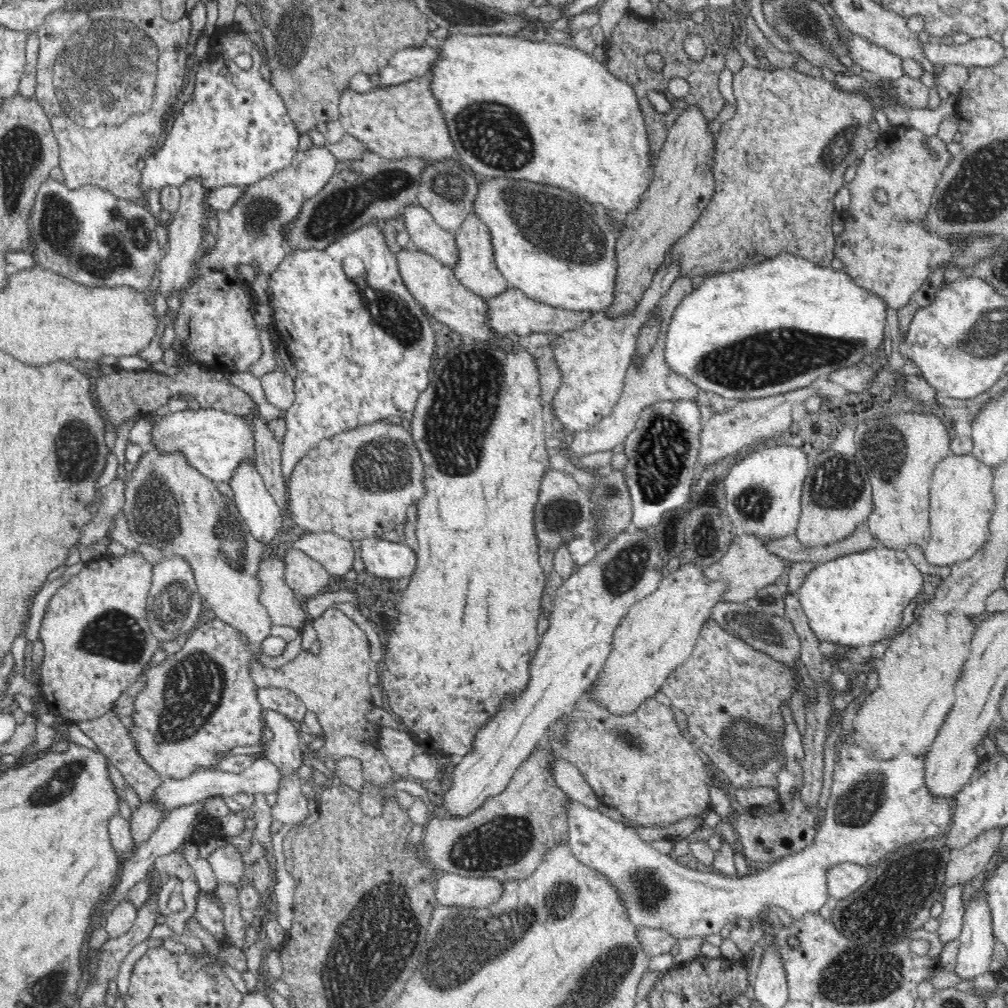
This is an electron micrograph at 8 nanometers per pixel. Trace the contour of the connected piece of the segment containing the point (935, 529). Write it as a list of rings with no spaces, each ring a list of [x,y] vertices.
[[[972,452],[965,455],[950,453],[946,457],[936,466],[930,484],[930,540],[926,558],[934,566],[950,566],[972,558],[972,554],[988,542],[988,522],[996,510],[992,469],[978,461]]]

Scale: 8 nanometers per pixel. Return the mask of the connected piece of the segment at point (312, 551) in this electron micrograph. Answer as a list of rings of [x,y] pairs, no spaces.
[[[306,532],[292,546],[320,563],[334,577],[345,575],[354,564],[355,543],[333,532]]]

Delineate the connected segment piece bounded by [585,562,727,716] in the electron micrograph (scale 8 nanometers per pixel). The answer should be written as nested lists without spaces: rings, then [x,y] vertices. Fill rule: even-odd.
[[[692,562],[682,565],[674,572],[667,568],[656,590],[632,604],[627,616],[622,619],[613,634],[611,651],[603,664],[603,669],[593,681],[592,688],[585,691],[588,698],[601,704],[612,714],[624,716],[632,714],[646,698],[654,697],[656,692],[663,689],[674,669],[688,660],[700,630],[704,628],[705,622],[712,618],[713,606],[721,601],[727,587],[725,580],[707,580],[702,570],[701,563],[698,566]]]

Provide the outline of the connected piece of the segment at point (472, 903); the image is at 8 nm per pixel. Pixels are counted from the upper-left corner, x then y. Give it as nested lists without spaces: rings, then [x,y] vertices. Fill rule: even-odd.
[[[442,873],[436,884],[437,904],[478,909],[494,904],[504,892],[504,882]]]

